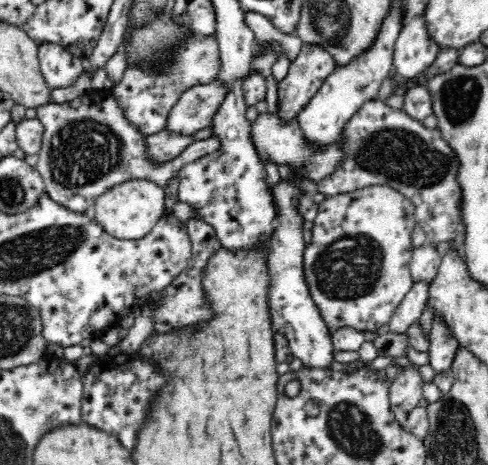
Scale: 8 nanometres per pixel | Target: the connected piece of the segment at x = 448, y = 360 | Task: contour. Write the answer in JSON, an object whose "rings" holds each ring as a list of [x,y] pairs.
{"rings":[[[438,316],[434,318],[429,342],[429,364],[431,367],[438,375],[451,375],[451,365],[458,351],[458,342],[454,341],[446,324],[440,322]]]}

